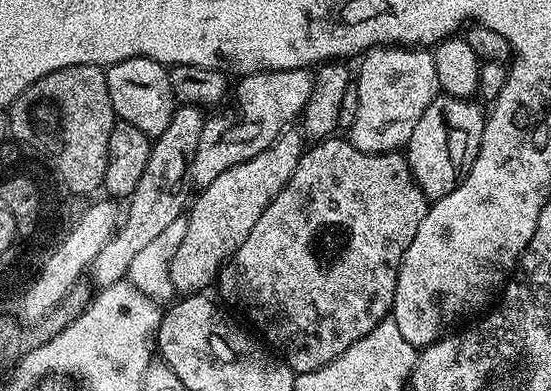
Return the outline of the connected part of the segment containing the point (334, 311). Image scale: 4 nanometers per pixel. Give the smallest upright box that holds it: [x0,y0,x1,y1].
[215,137,431,375]

